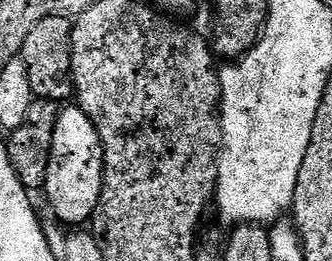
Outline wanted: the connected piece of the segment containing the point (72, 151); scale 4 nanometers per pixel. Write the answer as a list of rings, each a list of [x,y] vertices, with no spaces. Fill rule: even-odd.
[[[67,107],[60,111],[57,126],[53,130],[53,150],[49,158],[45,195],[60,225],[83,226],[90,221],[101,198],[103,147],[91,119],[79,107]]]

